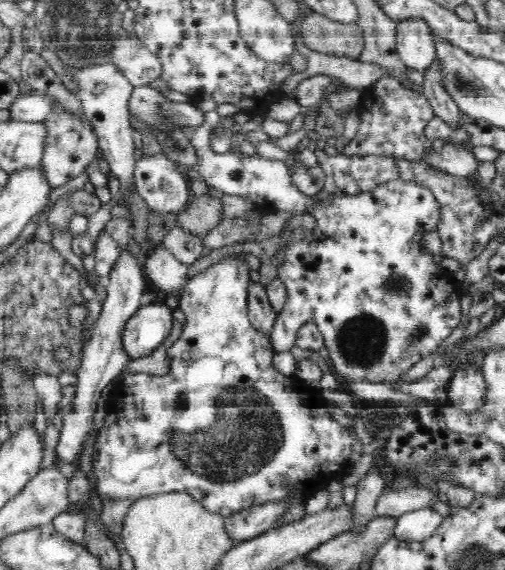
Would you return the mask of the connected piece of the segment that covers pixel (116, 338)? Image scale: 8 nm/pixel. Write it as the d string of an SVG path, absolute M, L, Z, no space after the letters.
M112 218L104 227L112 239L119 244L121 257L117 259L117 263L113 265L113 271L109 273L109 277L105 283L107 291L107 299L102 305L102 313L90 331L90 338L82 347L82 358L80 367L78 368L77 388L72 401L72 409L70 414L60 415L63 426L60 433L58 445L56 446L56 459L63 463L75 463L81 455L81 449L87 441L89 431L93 429L93 415L97 411L97 401L101 397L103 389L111 383L115 383L121 369L129 363L129 359L120 345L120 335L123 333L124 326L127 321L137 313L137 309L141 306L141 295L146 291L145 277L143 273L143 257L133 257L127 251L127 245L134 238L133 222L123 220L123 218Z

